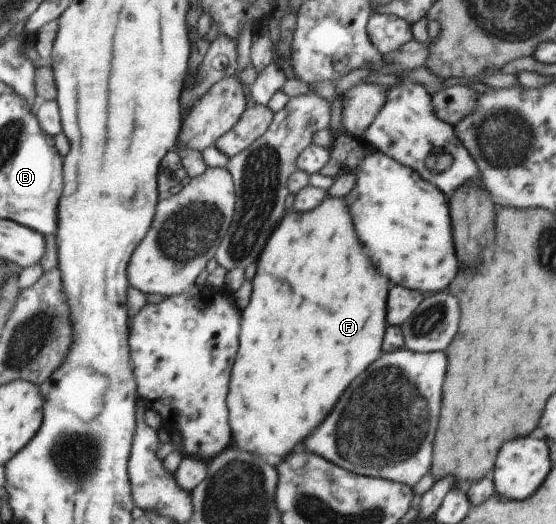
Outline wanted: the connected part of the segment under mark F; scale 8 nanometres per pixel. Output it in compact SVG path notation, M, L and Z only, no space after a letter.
M328 196L308 214L290 209L262 256L252 304L242 312L244 348L231 382L232 430L240 450L260 456L290 456L326 422L352 380L382 352L388 280L368 262L344 198Z

